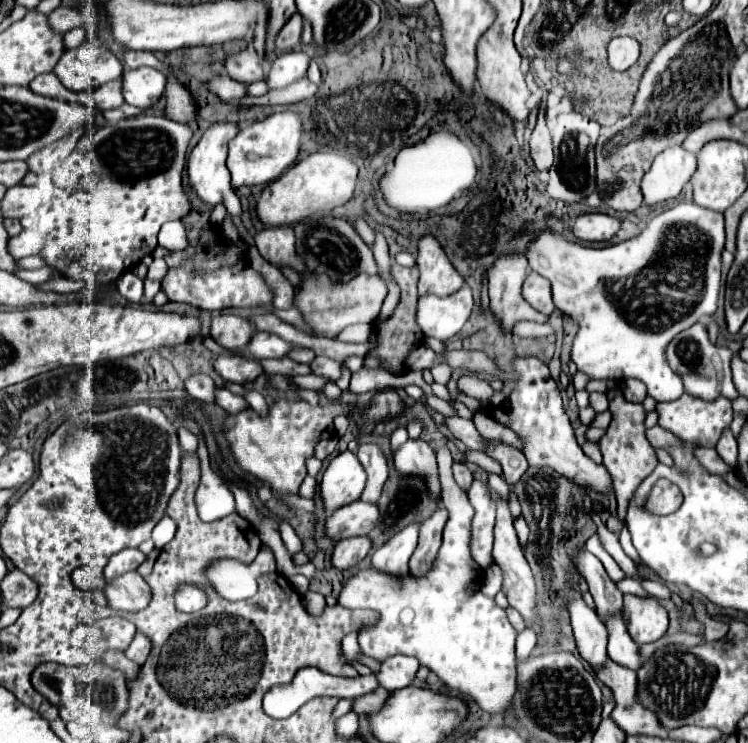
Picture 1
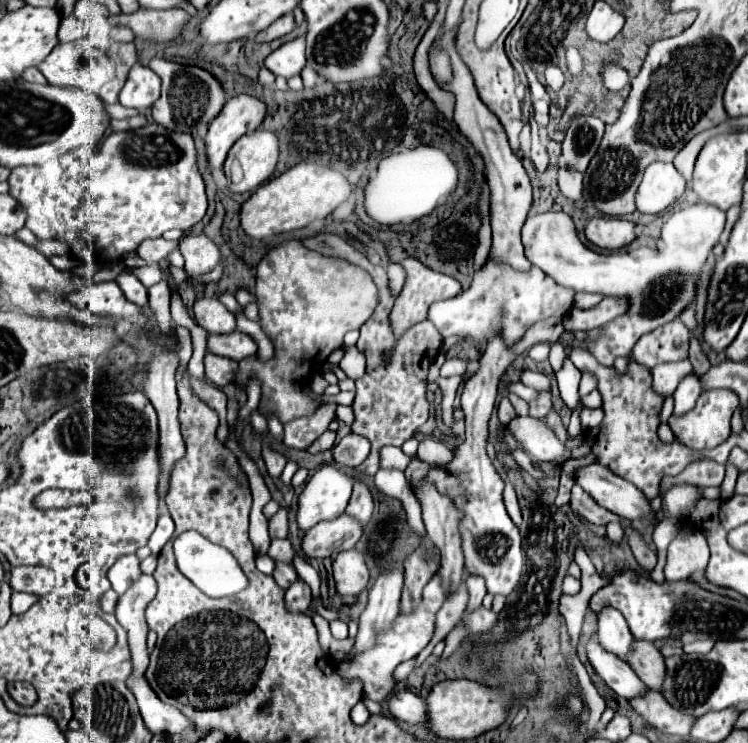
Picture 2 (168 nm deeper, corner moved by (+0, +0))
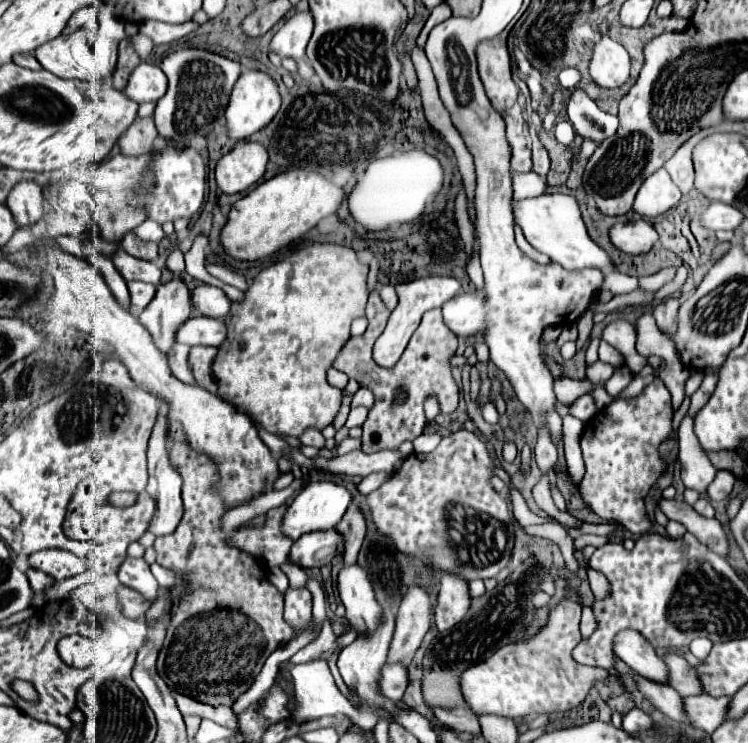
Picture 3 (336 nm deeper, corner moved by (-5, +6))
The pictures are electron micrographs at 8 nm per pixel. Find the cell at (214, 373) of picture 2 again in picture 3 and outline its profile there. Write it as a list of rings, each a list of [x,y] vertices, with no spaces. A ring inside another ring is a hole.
[[[192,347],[188,357],[196,383],[210,393],[216,393],[216,381],[212,377],[212,361],[216,353],[218,353],[216,347]]]

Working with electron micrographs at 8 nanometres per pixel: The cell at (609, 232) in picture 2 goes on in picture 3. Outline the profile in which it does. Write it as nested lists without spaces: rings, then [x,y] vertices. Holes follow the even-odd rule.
[[[640,219],[634,223],[616,223],[610,231],[610,241],[622,253],[642,255],[654,247],[654,243],[658,241],[658,233],[648,221]]]

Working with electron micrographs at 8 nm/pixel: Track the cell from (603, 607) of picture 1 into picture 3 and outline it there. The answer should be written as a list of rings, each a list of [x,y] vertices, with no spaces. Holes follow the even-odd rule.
[[[636,631],[618,633],[614,651],[638,675],[648,677],[650,681],[656,683],[668,683],[668,667],[664,665],[664,659],[658,657],[658,653],[644,637],[640,637],[640,633]]]

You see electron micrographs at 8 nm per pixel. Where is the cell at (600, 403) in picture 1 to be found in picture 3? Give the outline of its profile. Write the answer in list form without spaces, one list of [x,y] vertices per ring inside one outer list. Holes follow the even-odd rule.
[[[596,361],[592,365],[586,365],[586,377],[594,383],[594,385],[604,385],[604,381],[608,381],[614,373],[614,367],[602,361]]]

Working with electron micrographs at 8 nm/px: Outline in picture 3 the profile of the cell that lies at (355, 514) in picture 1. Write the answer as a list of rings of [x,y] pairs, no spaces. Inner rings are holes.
[[[314,531],[292,543],[288,563],[302,569],[328,565],[336,555],[344,551],[344,539],[334,531]]]

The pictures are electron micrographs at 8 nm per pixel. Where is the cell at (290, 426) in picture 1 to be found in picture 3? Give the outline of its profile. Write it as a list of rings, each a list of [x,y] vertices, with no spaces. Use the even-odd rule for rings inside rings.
[[[308,429],[308,431],[300,437],[300,441],[302,441],[302,445],[312,445],[312,447],[322,449],[326,439],[324,439],[324,435],[322,435],[320,431],[316,431],[316,429]]]

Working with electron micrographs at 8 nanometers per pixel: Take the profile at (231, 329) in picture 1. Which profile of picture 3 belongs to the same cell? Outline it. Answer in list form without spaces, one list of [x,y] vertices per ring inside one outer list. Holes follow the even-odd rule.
[[[198,285],[190,291],[192,305],[196,313],[204,317],[214,317],[214,319],[224,319],[230,311],[230,299],[224,295],[222,289],[212,287],[212,285]]]

